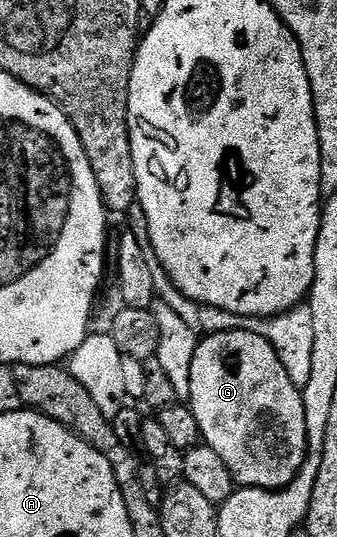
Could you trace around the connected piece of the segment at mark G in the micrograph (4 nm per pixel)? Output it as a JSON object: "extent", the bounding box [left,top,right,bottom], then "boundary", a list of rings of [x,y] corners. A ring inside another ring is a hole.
{"extent":[188,330,309,490],"boundary":[[[228,330],[204,335],[195,348],[191,363],[191,388],[188,401],[199,420],[204,445],[223,459],[238,487],[254,486],[264,490],[283,490],[295,480],[309,452],[307,416],[303,412],[301,390],[287,376],[283,360],[275,348],[254,330]]]}

